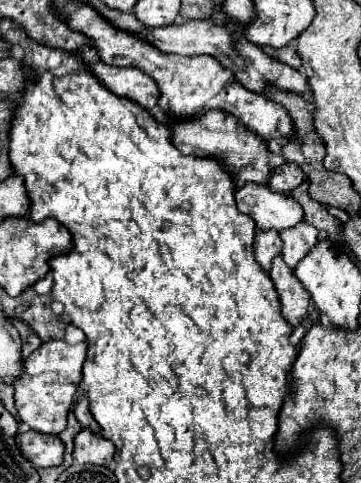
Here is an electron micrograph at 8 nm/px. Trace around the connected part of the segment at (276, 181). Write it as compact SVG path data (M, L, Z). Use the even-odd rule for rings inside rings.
M283 163L281 167L277 167L273 171L273 177L269 179L269 187L273 191L279 191L279 193L289 193L293 191L297 185L301 185L305 179L305 173L299 169L299 165L295 163Z

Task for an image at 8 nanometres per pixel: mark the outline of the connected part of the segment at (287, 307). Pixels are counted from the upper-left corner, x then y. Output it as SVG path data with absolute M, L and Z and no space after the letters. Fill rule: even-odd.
M281 253L275 255L271 271L269 271L275 289L279 293L279 301L281 301L281 311L283 317L297 327L301 321L305 321L307 317L307 309L309 309L309 301L311 297L307 295L305 287L299 283L299 279L295 279L293 271L287 267L287 263L283 263Z

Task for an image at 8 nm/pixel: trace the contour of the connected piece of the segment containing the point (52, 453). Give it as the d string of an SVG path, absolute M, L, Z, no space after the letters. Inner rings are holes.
M37 431L17 433L17 447L35 467L57 467L63 461L65 447L57 437L43 435Z

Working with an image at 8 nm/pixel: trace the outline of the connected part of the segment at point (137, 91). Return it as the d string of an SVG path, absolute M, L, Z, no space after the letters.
M87 61L87 67L97 75L97 79L107 87L111 93L119 97L127 97L135 103L139 103L145 109L151 109L157 105L159 89L155 81L139 71L137 67L113 67L103 61Z

